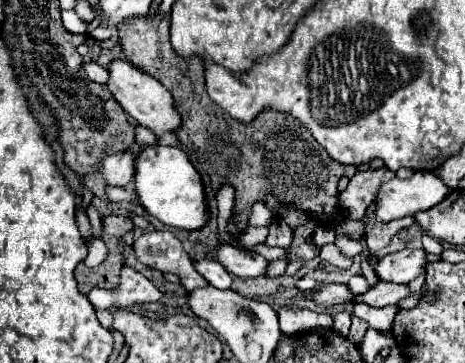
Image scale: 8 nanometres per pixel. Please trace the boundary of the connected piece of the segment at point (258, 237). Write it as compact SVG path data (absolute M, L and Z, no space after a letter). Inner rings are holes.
M250 227L248 231L242 233L242 245L244 247L254 247L254 245L260 245L266 241L266 235L268 235L268 227Z

